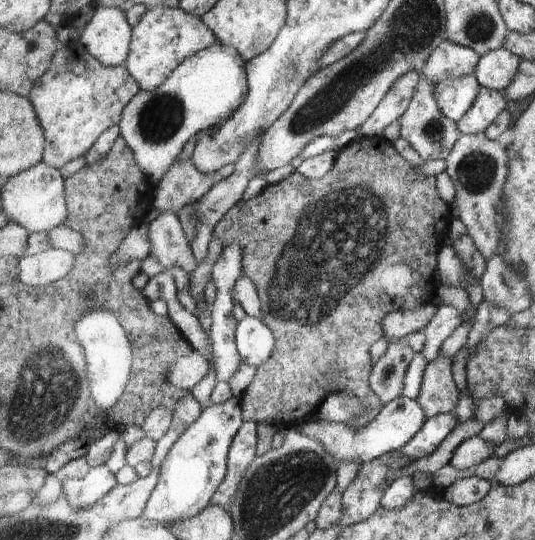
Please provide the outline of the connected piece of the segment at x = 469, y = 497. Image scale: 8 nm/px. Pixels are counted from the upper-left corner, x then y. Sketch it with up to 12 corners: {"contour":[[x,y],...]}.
{"contour":[[477,475],[459,478],[444,496],[455,505],[481,501],[492,484]]}

